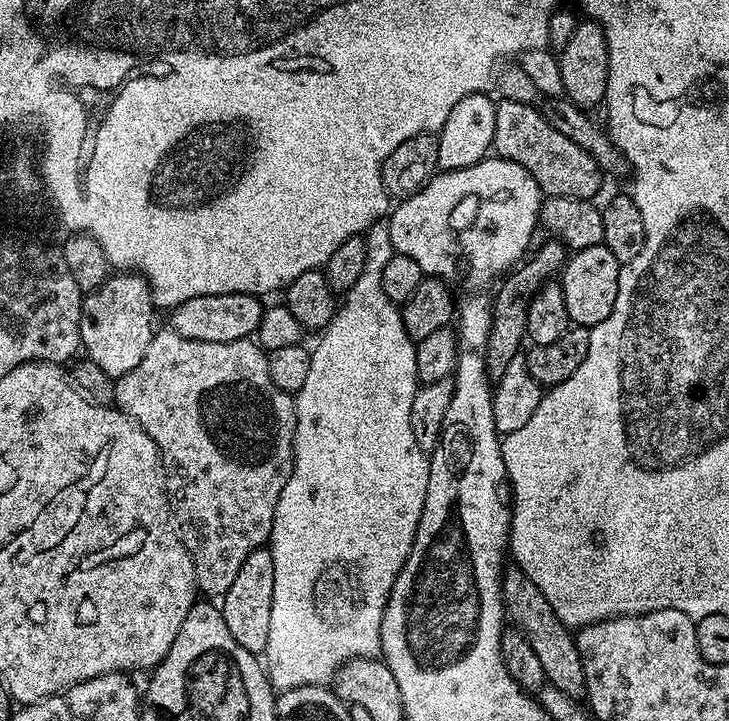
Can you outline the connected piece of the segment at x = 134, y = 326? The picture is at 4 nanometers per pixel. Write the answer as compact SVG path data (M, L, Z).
M124 270L109 275L98 290L83 297L80 306L80 346L83 355L98 362L106 374L114 378L125 376L134 370L134 366L138 366L138 362L142 362L142 354L146 354L146 346L150 346L154 331L152 312L152 293L143 279Z

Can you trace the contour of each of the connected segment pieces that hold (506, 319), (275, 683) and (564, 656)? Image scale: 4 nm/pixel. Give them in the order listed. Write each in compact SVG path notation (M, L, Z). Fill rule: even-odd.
M548 238L545 241L540 249L537 247L523 263L511 269L499 281L500 289L497 290L496 297L494 295L491 297L490 338L487 348L484 349L484 370L488 373L489 381L499 382L506 374L506 366L510 366L510 362L521 351L520 343L525 343L528 311L534 294L538 294L540 287L551 281L555 277L552 275L555 272L557 275L566 263L565 245L555 238Z
M381 222L366 232L368 249L366 250L366 266L362 275L348 292L343 293L342 303L337 307L334 318L319 333L320 341L311 349L310 371L302 390L295 393L296 433L294 434L294 450L292 451L292 473L282 486L282 494L278 498L278 506L274 510L272 523L272 539L270 547L274 558L274 606L270 606L270 638L266 642L263 655L266 659L266 675L272 682L273 689L283 690L297 688L303 684L327 685L335 677L337 671L347 660L376 658L381 655L380 631L382 618L390 598L390 590L394 590L394 582L406 562L412 549L416 524L422 518L422 510L426 502L426 486L428 485L429 453L423 452L414 442L414 430L410 427L410 406L414 406L414 394L418 387L416 375L416 341L406 334L403 311L382 290L382 270L386 270L386 262L394 255L390 242L390 226Z
M515 566L504 570L501 575L501 588L507 619L520 629L520 633L527 638L528 645L534 649L534 654L538 654L538 662L542 662L545 681L558 686L562 694L583 697L586 689L580 651L576 648L573 633L560 621L550 602L546 602L546 594L542 594L542 590L538 590L538 586L530 582L528 575Z

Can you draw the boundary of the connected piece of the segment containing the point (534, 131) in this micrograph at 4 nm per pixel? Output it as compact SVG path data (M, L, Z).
M501 99L496 104L492 148L499 159L513 160L518 162L518 166L525 168L534 178L534 182L538 182L545 197L592 200L600 188L602 173L592 155L582 150L578 142L570 142L566 134L554 130L550 122L546 122L543 111L531 104L506 99Z

